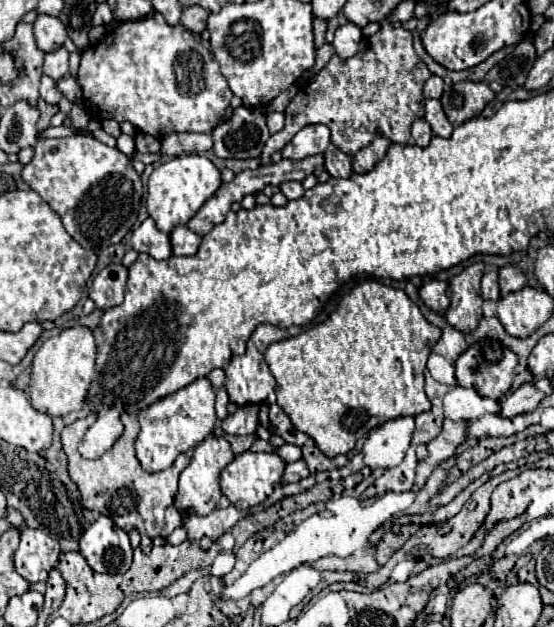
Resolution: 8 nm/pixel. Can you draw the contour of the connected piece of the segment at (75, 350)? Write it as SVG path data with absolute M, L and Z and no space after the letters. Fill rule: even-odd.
M87 326L65 328L61 334L43 342L31 366L29 400L33 408L49 416L65 416L67 412L81 410L95 376L95 352L95 336Z

